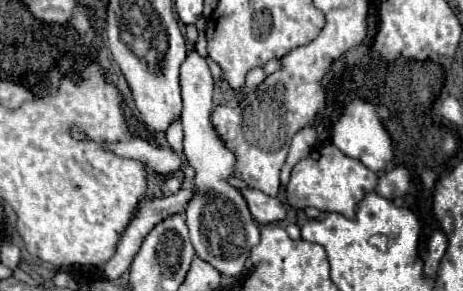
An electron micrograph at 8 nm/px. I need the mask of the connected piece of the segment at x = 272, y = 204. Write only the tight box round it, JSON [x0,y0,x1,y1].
[241,187,285,225]

